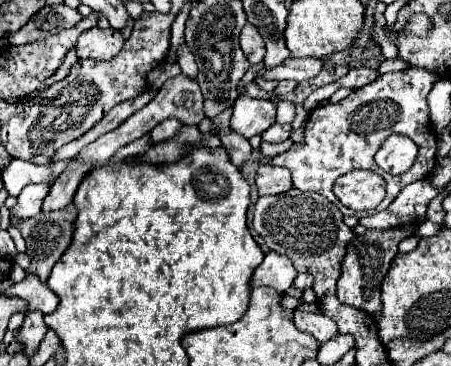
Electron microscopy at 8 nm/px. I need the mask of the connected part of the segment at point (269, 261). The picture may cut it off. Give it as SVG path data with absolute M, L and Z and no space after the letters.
M268 252L252 276L252 286L270 286L278 292L286 292L292 286L296 274L298 272L294 270L292 260L276 252Z

